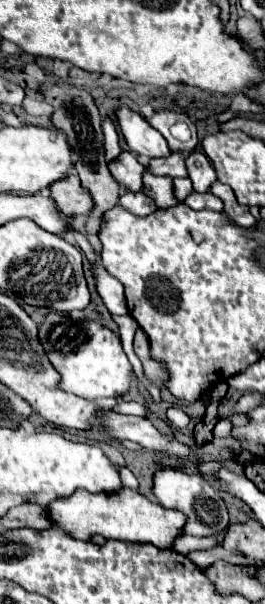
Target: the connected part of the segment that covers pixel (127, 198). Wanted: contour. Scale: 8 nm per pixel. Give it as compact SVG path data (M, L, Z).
M127 191L127 193L119 199L119 203L121 203L127 211L131 211L133 215L137 215L137 217L147 217L149 213L157 211L157 205L155 205L149 197L145 197L145 193L141 193L141 191L137 191L137 193Z

